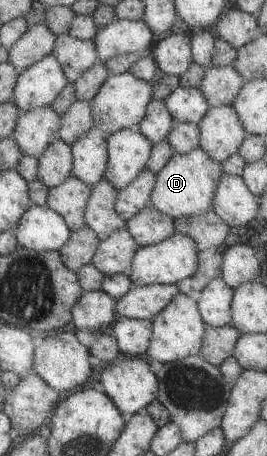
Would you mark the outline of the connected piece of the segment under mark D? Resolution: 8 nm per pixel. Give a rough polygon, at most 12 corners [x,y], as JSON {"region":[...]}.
{"region":[[200,147],[155,174],[149,205],[172,220],[205,213],[221,174]]}

